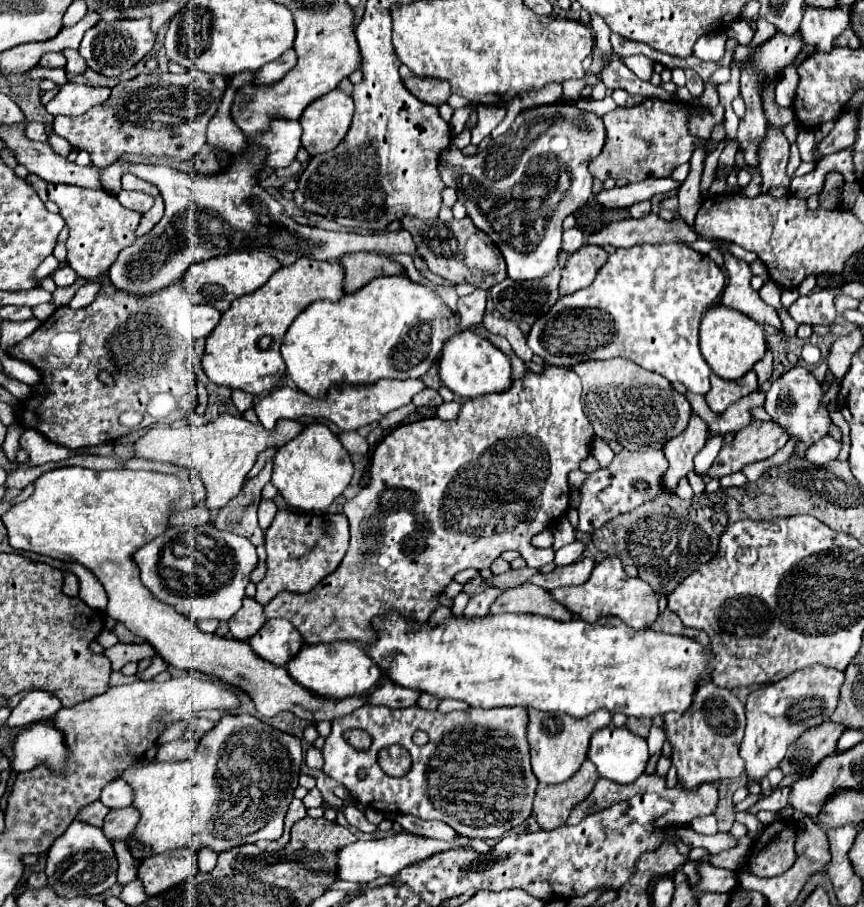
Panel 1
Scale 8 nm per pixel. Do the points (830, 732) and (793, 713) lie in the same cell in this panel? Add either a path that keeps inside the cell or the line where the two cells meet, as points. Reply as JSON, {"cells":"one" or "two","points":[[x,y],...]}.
{"cells":"two","points":[[779,767],[782,759],[786,756],[787,750],[793,744],[796,744],[796,741],[808,729],[817,727],[824,721],[830,720]]}

